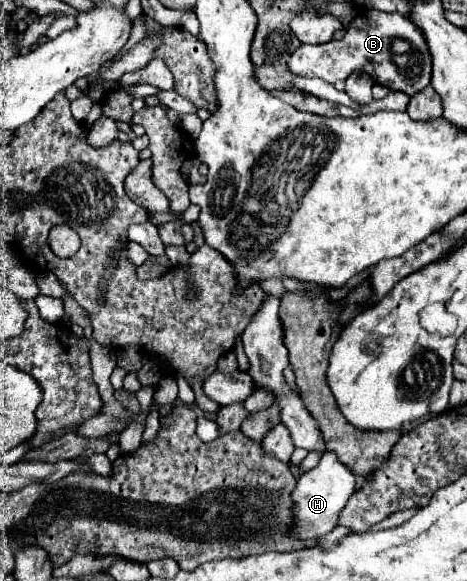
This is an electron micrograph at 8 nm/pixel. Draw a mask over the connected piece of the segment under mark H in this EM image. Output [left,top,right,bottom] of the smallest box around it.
[293,450,355,538]

